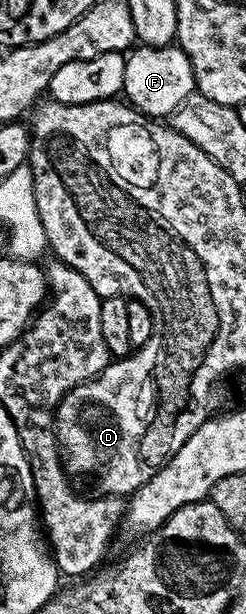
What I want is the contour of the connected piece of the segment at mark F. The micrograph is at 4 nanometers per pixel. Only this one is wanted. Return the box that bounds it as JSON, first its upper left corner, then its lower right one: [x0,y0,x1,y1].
[122,46,196,118]

